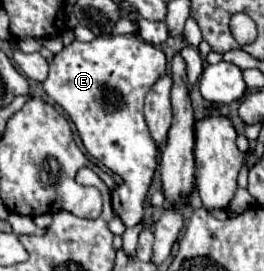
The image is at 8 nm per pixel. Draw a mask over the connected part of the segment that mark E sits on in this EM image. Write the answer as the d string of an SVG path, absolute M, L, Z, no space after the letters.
M133 34L95 38L91 42L73 40L55 54L49 76L43 82L45 92L69 114L87 152L123 178L123 184L111 192L113 210L127 228L143 218L145 194L149 190L155 166L157 144L151 140L143 116L145 94L157 78L165 74L165 54Z

